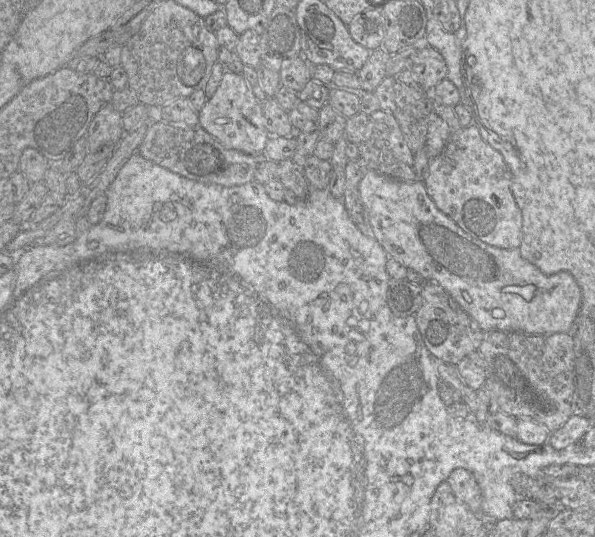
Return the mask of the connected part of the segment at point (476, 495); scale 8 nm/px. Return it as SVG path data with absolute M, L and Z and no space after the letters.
M464 468L454 469L447 478L455 496L472 512L482 517L482 491L471 472Z

